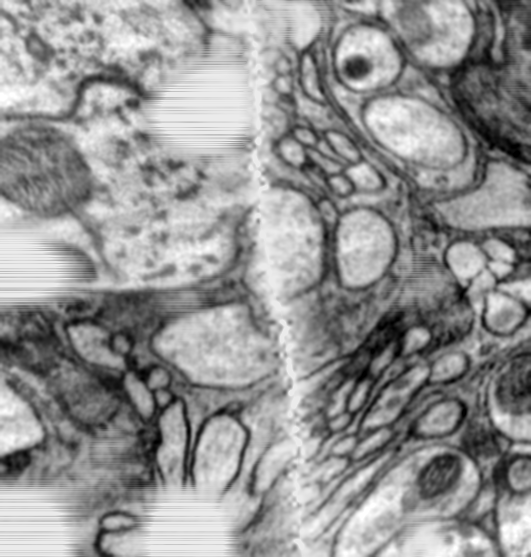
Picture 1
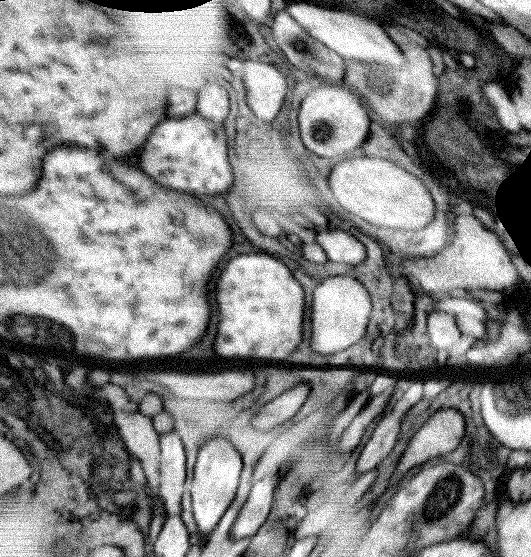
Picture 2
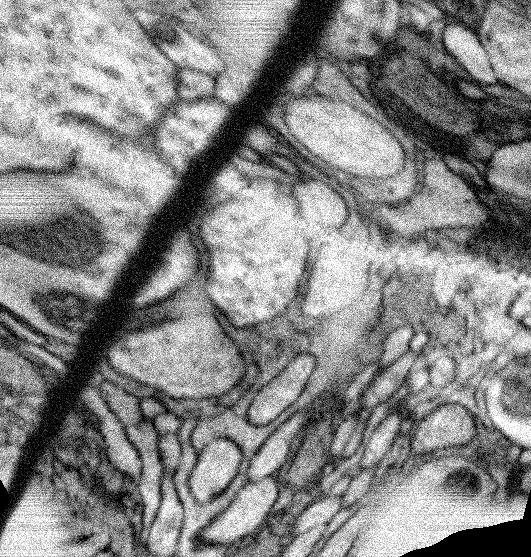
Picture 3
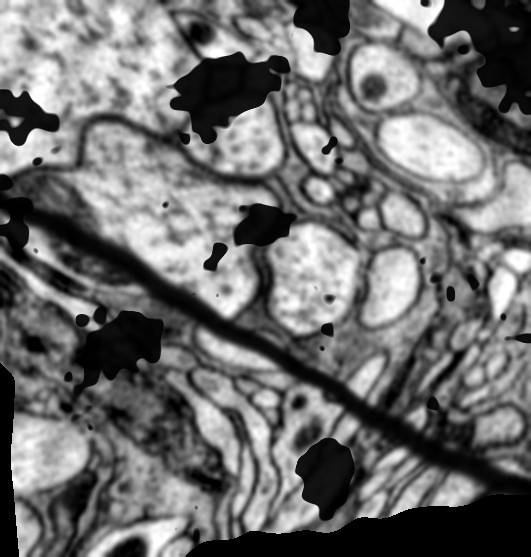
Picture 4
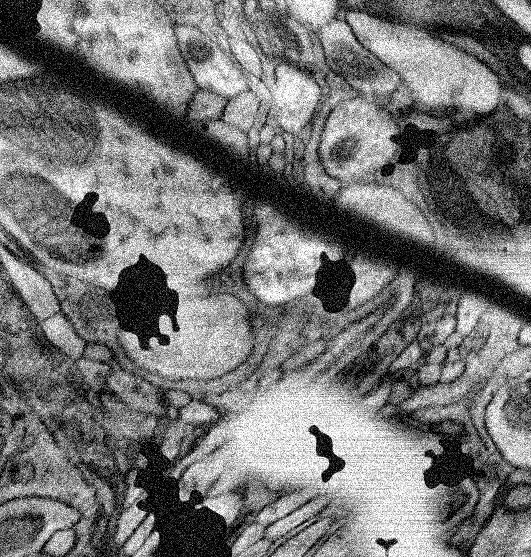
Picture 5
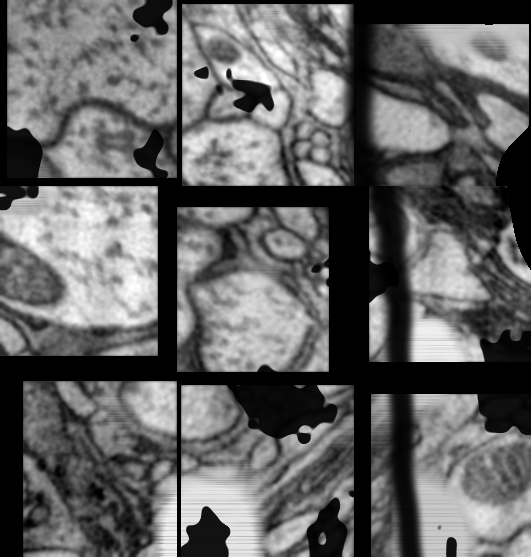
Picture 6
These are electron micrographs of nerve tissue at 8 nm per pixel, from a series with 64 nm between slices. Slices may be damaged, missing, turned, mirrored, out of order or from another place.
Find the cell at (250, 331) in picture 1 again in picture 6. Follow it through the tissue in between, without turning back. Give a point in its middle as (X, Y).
(186, 402)

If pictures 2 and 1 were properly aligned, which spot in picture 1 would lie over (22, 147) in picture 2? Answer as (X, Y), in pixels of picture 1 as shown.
(55, 75)

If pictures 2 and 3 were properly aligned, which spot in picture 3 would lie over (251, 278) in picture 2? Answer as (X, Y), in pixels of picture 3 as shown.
(251, 229)

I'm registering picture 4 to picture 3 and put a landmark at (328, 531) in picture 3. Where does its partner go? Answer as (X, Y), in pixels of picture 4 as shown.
(408, 481)

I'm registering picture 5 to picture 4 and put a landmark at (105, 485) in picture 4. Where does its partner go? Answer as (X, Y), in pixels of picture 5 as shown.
(17, 455)

